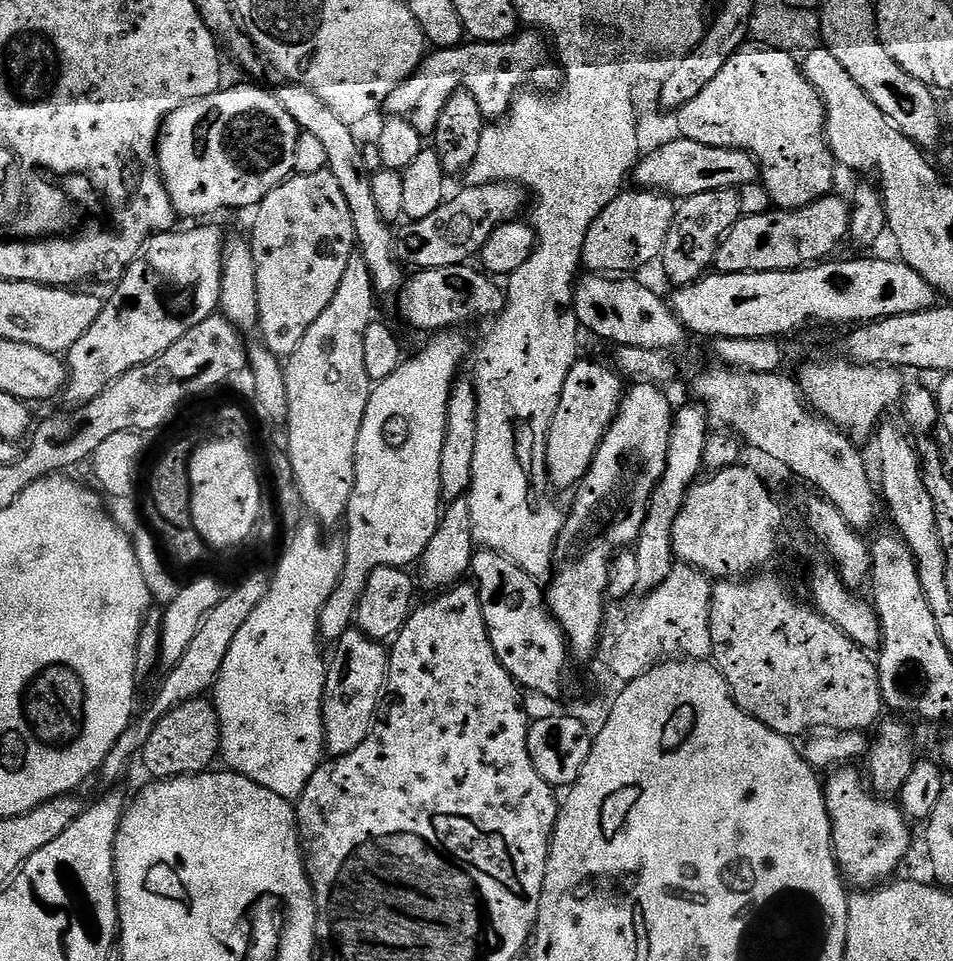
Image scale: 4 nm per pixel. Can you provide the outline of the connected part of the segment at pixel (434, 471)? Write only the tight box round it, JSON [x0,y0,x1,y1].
[320,334,468,642]

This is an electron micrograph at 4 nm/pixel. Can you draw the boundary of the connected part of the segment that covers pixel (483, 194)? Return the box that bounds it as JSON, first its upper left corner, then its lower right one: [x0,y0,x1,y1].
[398,181,526,270]

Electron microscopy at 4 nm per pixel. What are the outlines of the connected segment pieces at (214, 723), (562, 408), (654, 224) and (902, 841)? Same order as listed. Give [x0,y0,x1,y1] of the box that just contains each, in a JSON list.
[[142,698,220,780],[546,359,626,489],[582,190,677,274],[823,766,914,890]]

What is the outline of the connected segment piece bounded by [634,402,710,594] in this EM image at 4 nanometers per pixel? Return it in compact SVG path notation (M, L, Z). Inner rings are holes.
M699 402L684 404L675 409L670 430L670 450L666 452L666 470L648 500L648 513L642 522L640 536L634 545L638 562L638 584L636 592L647 594L653 592L666 578L670 578L670 570L678 563L672 545L674 522L678 522L678 514L688 497L693 484L701 479L705 471L704 455L706 442L710 435L708 411Z

